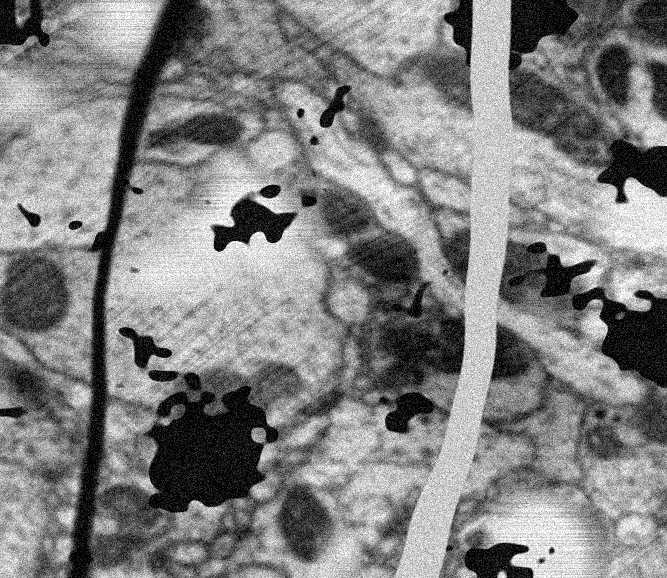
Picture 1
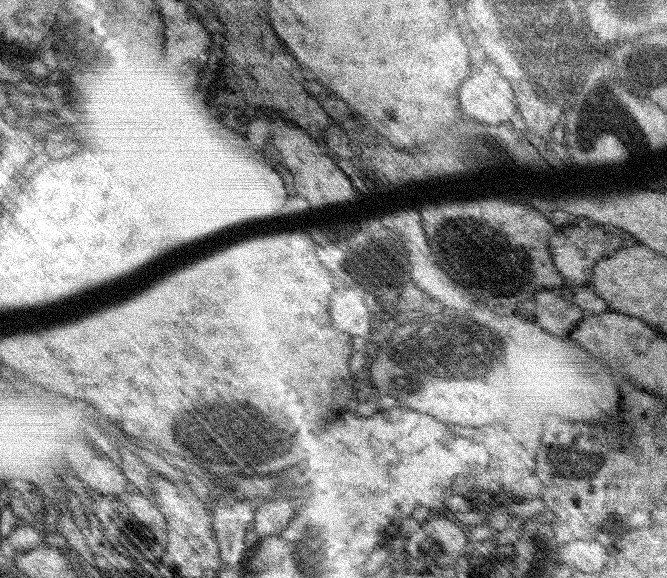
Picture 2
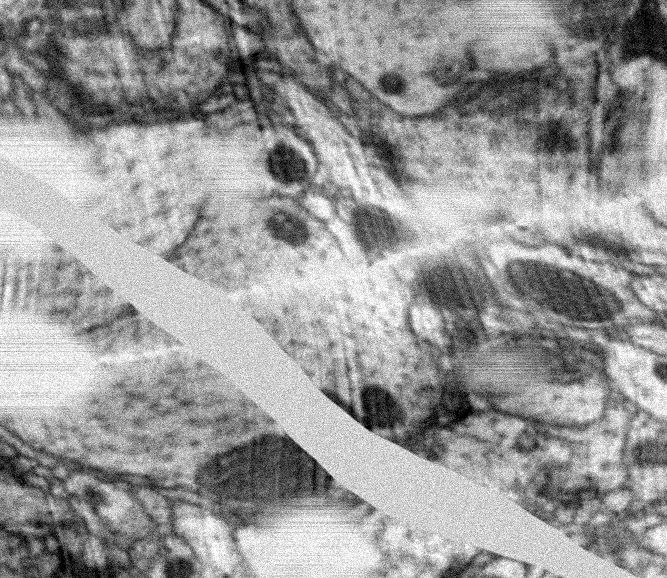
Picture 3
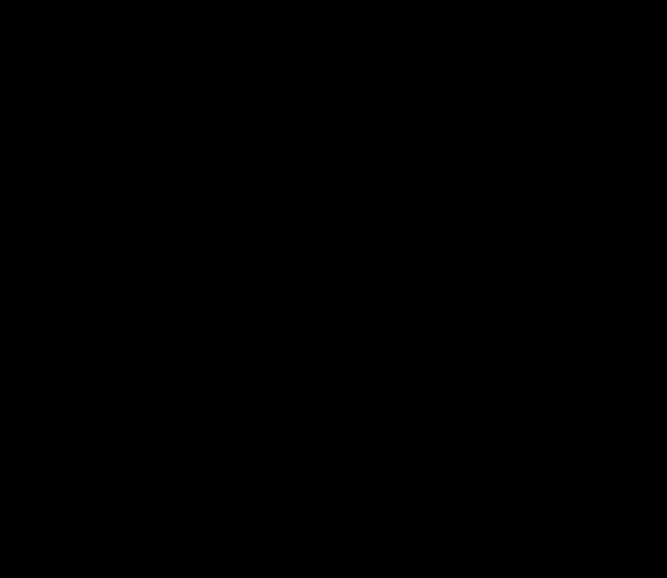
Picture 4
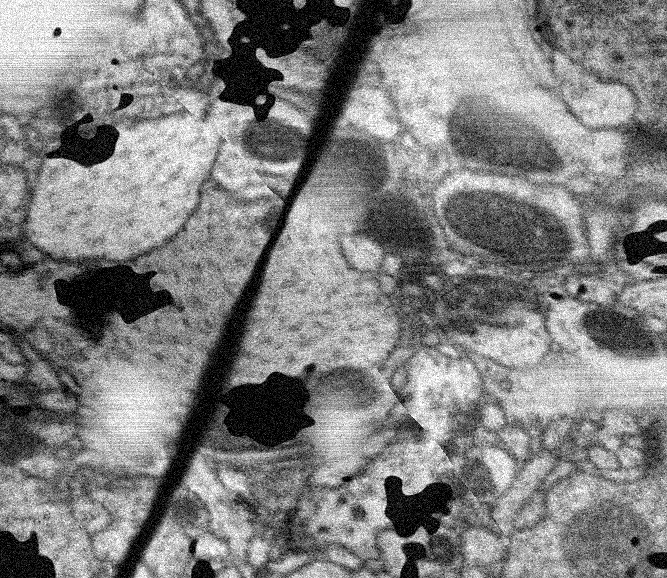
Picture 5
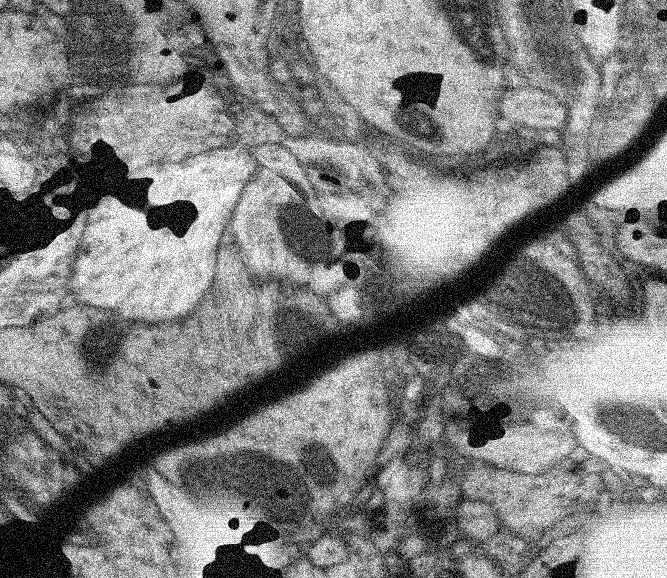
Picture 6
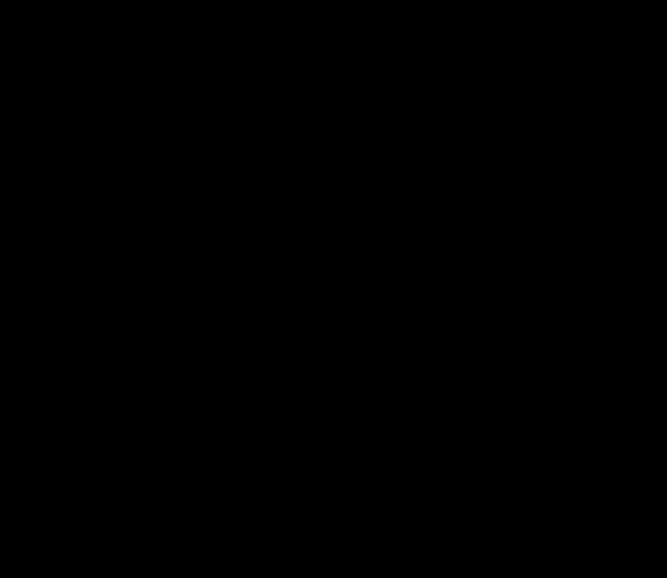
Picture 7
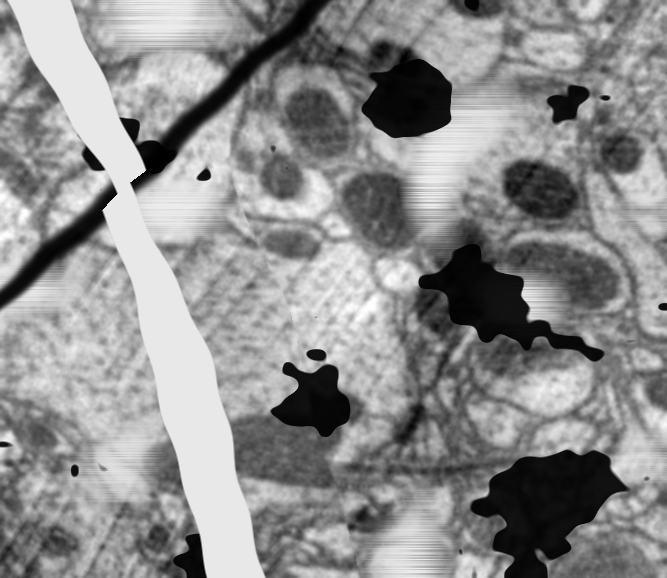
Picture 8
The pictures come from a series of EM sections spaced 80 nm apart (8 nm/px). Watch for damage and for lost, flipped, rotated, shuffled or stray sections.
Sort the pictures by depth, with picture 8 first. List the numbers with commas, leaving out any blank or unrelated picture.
8, 6, 5, 3, 2, 1

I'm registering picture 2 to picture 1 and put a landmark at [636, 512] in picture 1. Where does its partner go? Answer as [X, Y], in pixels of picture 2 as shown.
[585, 539]

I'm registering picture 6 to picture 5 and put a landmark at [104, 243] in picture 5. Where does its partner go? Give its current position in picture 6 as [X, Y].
[120, 307]

